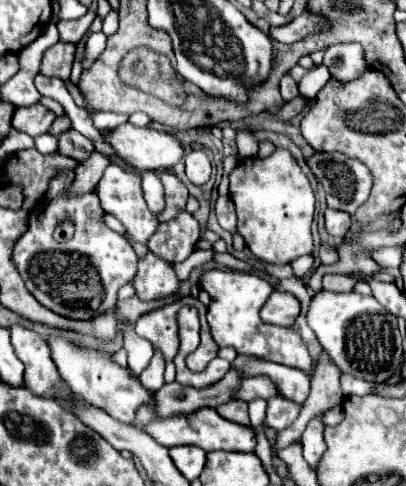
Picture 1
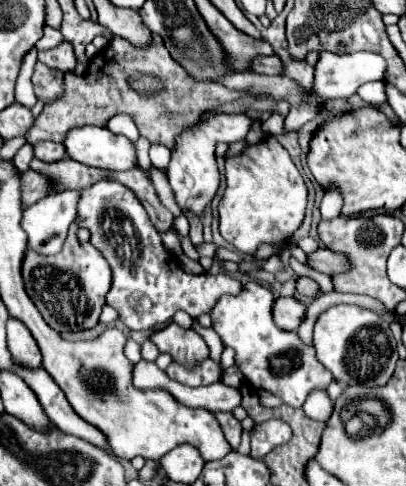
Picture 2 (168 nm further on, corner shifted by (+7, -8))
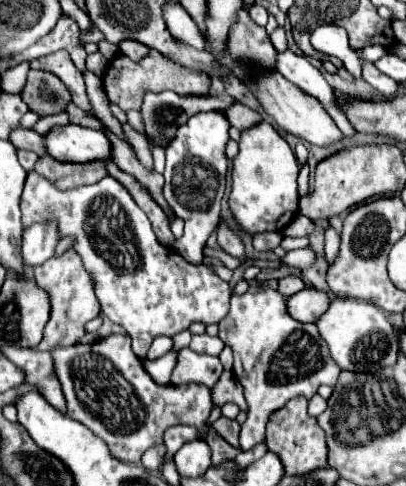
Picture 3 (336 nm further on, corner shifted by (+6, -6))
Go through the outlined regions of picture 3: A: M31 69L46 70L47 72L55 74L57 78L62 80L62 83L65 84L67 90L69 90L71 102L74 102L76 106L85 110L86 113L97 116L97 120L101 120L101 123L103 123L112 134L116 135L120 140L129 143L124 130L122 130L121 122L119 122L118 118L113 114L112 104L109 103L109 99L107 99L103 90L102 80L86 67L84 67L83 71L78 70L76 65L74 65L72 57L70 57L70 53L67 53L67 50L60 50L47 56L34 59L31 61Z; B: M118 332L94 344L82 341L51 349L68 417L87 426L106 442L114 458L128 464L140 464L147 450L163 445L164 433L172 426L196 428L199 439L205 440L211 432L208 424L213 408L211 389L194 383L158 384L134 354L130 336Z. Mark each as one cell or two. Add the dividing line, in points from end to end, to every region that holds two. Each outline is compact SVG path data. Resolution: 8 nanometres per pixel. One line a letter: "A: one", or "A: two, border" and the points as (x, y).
A: two, border (81, 71), (88, 103), (93, 113)
B: one

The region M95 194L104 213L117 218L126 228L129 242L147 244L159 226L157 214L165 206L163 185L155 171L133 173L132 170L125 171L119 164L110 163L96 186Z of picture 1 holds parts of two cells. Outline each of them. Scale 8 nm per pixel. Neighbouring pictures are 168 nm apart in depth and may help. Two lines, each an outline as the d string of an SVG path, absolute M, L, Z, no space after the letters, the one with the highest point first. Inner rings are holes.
M110 163L101 176L101 180L96 186L95 194L100 199L100 206L104 213L111 214L117 218L127 233L129 242L147 244L159 226L157 215L149 210L146 200L143 196L142 180L139 173L133 173L132 170L125 171L119 164Z
M141 171L139 175L148 208L157 215L165 206L164 190L160 177L155 174L155 171Z

